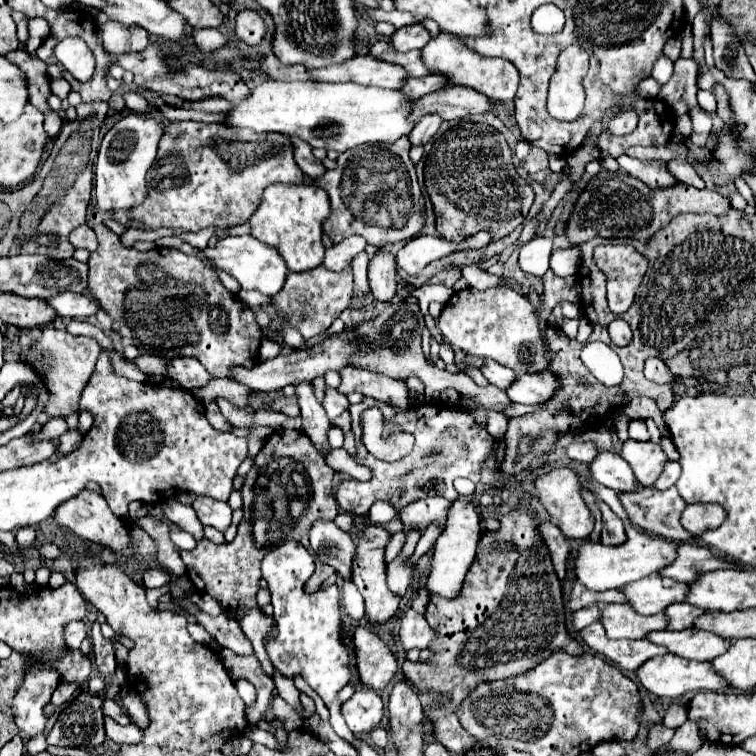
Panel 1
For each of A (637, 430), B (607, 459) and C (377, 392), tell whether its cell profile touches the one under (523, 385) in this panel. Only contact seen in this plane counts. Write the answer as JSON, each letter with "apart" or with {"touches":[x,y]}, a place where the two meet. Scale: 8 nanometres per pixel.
{"A":"apart","B":"apart","C":"apart"}

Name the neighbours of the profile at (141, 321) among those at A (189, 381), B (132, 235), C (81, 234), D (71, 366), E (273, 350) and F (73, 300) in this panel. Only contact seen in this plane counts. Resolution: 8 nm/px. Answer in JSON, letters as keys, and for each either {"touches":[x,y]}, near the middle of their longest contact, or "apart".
{"A":{"touches":[198,360]},"B":{"touches":[123,242]},"C":{"touches":[92,228]},"D":"apart","E":{"touches":[258,347]},"F":{"touches":[95,298]}}

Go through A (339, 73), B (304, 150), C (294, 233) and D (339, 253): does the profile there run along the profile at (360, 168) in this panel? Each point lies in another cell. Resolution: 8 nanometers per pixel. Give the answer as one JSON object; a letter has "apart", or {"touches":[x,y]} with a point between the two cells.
{"A":"apart","B":{"touches":[315,178]},"C":{"touches":[328,200]},"D":{"touches":[351,236]}}

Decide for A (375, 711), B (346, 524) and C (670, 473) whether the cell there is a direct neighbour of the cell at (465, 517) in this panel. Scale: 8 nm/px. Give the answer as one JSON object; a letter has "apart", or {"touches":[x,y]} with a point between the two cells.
{"A":"apart","B":"apart","C":"apart"}

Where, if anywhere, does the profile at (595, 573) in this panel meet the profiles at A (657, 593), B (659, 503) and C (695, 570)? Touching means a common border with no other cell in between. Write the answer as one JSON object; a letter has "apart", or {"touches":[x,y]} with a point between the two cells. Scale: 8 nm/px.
{"A":{"touches":[640,578]},"B":{"touches":[660,536]},"C":{"touches":[672,561]}}

